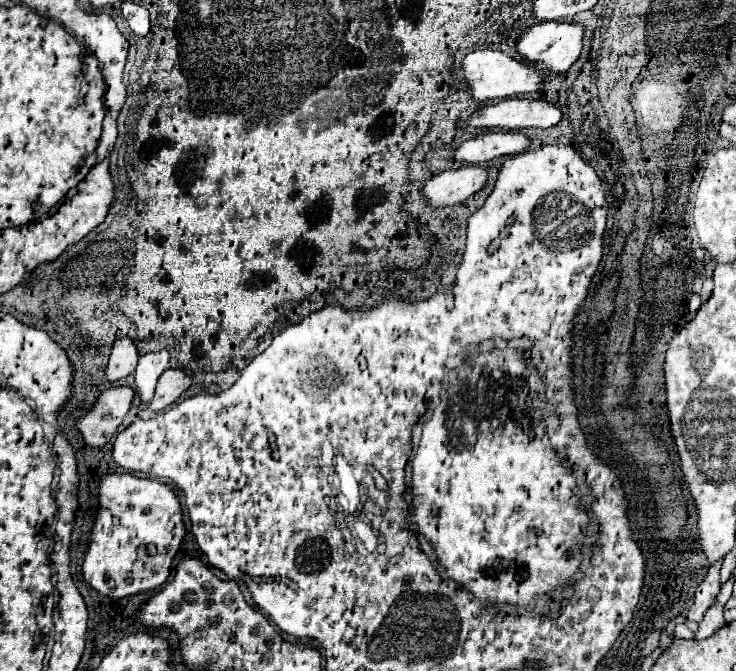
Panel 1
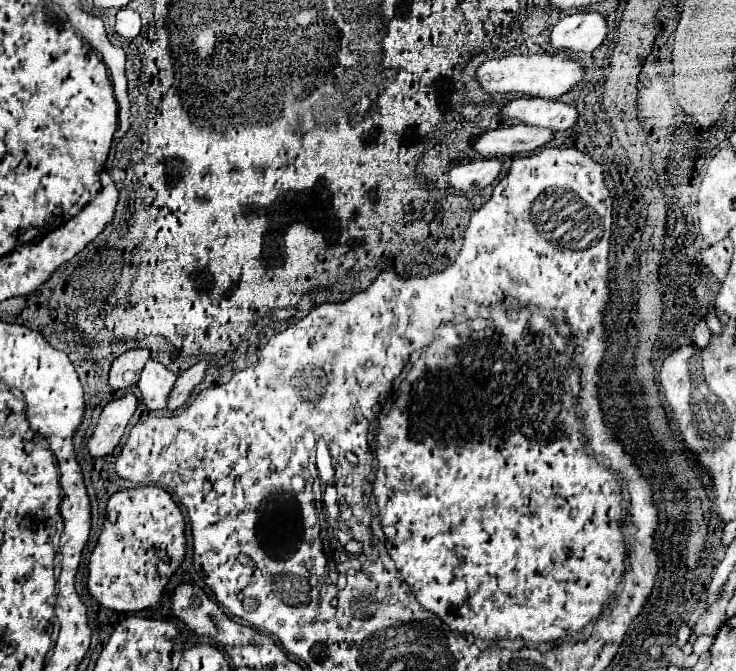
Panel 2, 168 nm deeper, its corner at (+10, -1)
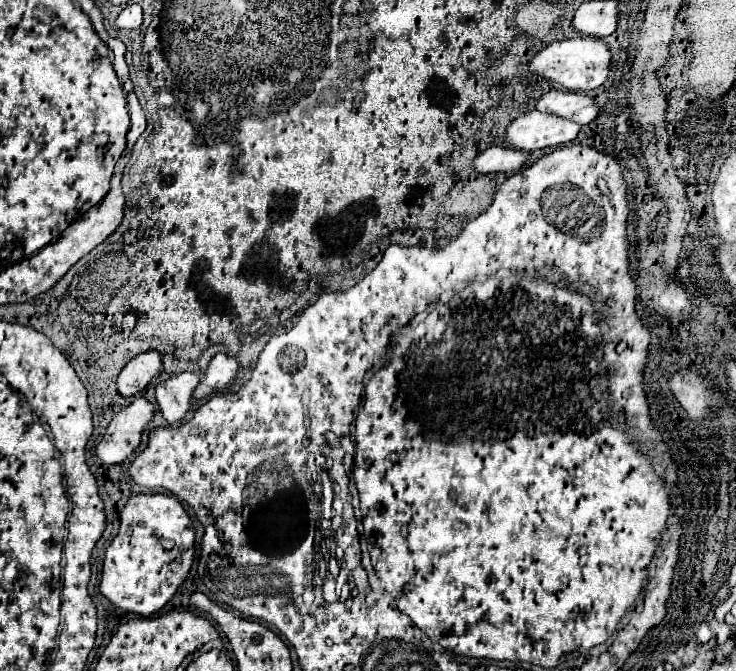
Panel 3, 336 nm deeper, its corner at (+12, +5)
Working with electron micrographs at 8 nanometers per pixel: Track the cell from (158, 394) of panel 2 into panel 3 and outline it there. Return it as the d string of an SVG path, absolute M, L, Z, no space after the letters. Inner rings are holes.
M180 373L156 383L156 401L164 419L174 425L184 421L190 405L192 405L192 389L200 381L194 373Z

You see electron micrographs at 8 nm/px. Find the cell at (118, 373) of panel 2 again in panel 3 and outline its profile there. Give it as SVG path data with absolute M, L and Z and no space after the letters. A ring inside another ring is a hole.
M158 351L140 353L118 375L118 393L122 397L140 395L162 373L162 357Z

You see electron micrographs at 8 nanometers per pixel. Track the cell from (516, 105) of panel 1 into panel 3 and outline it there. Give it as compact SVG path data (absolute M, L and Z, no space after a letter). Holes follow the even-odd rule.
M550 91L536 103L536 109L542 113L556 113L580 125L592 123L600 113L594 97L576 91Z

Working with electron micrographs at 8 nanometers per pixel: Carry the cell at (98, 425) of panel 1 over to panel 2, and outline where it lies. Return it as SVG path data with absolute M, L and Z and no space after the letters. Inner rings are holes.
M126 393L122 397L114 397L106 403L98 417L96 431L88 439L88 453L92 457L104 457L110 455L112 449L118 445L120 437L126 431L126 425L136 411L138 399L132 393Z

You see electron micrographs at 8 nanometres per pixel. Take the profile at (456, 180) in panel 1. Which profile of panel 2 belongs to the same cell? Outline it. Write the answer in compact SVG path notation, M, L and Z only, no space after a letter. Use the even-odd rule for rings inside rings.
M498 159L470 161L450 171L450 185L456 191L482 191L498 177L500 169L502 169L502 163Z

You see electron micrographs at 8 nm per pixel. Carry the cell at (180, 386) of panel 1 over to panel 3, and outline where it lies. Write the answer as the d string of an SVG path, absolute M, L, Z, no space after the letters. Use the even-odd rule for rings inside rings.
M218 353L212 361L210 361L210 367L206 371L206 375L202 377L200 385L196 387L194 391L194 399L202 399L202 397L208 397L208 395L214 395L226 387L230 387L236 377L238 377L238 371L240 371L240 363L226 355L226 353Z

